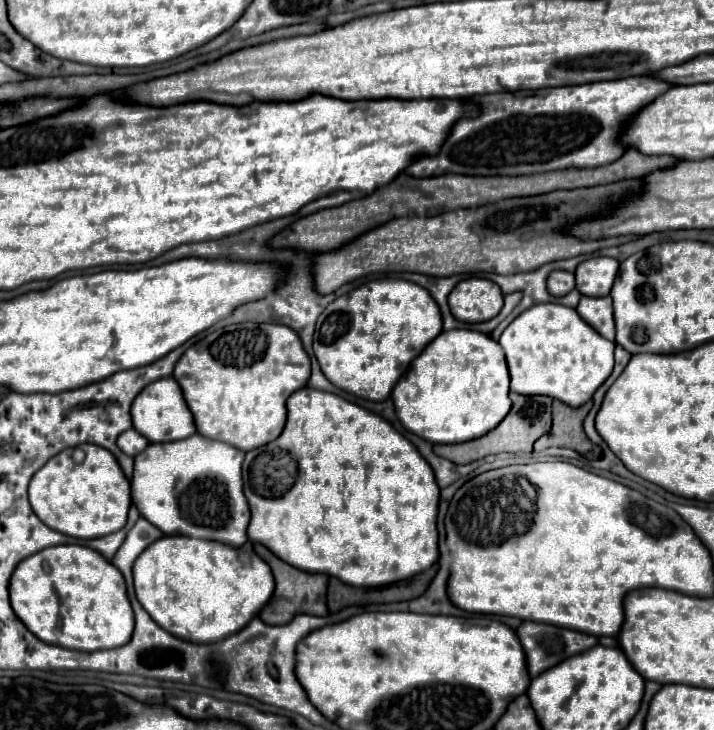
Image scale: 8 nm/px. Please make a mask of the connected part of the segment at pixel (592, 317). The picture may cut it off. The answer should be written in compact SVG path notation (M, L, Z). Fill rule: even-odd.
M582 297L576 311L602 337L614 341L614 317L610 297Z

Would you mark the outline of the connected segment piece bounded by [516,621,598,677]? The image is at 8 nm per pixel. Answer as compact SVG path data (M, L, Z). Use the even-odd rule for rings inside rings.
M524 621L516 633L526 651L530 677L536 677L556 663L598 645L598 637L594 635L532 621Z

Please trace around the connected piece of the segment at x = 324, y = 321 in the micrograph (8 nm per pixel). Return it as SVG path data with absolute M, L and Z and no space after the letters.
M374 279L332 301L318 317L314 355L330 383L370 401L384 401L410 361L440 335L440 307L428 291L404 279Z

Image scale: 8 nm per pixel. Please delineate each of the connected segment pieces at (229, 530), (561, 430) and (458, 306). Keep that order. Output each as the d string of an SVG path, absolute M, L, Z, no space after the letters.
M200 433L184 441L150 443L140 455L134 457L136 469L132 477L132 499L144 519L156 525L164 535L188 535L198 539L220 541L232 547L242 547L248 537L246 529L250 523L250 511L242 493L242 461L244 451L214 439L206 439Z
M554 401L552 431L534 443L534 451L544 451L548 447L568 447L586 457L594 447L582 429L582 423L590 409L592 403L574 409L562 401Z
M480 277L460 281L448 297L452 315L464 323L482 323L496 317L502 309L502 291L496 283Z

